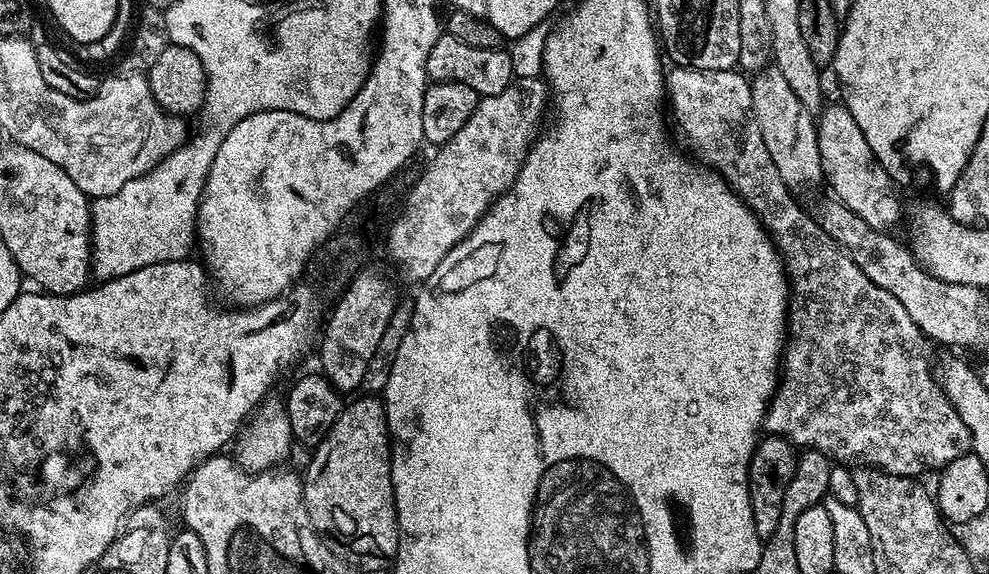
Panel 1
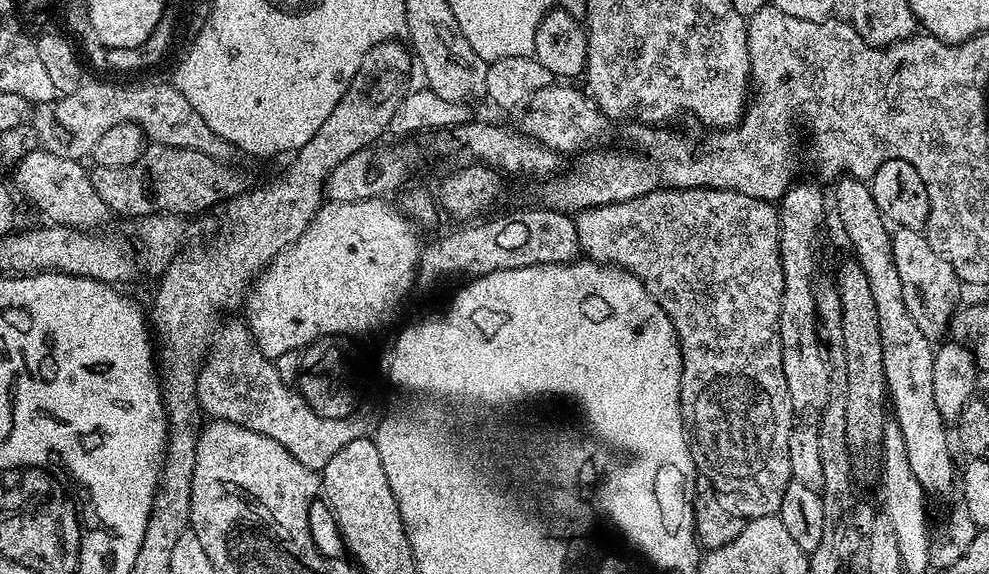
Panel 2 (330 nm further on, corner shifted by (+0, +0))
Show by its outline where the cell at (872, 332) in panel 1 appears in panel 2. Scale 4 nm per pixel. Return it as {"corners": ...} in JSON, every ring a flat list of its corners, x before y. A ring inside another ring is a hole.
{"corners":[[678,188,675,190,660,190,664,192,656,192,649,190,646,194,635,196,629,200,622,200,614,204,600,204,596,208,584,208,582,211,575,213,576,229,578,230,578,242,580,243,581,253,589,260,596,260,599,264,611,264,617,268,624,269,625,272,634,274,646,286,646,290,658,302,658,306,662,306,662,310,666,310,666,314,670,318,670,322,676,331,676,340,680,344,680,353,682,354,682,378,680,379,680,409,682,410,682,418,684,419,684,428,688,431,688,445,690,446,690,454,696,463,696,471,701,477,704,476,712,483,712,488,716,492,721,492,726,499,732,503,731,511,735,515,744,517,745,521,754,518,762,518,763,516,774,516,779,513,782,506,782,494,786,494,786,486,790,479,788,471,788,434,790,425,794,420,792,410,792,402,788,398,788,387,786,386,786,374,782,374,782,358,780,348,780,303,782,302,782,290,784,289,784,279,782,278,782,258,780,257,780,213,775,203,767,200,759,200,758,198,747,196,741,192,735,192,733,188]]}

